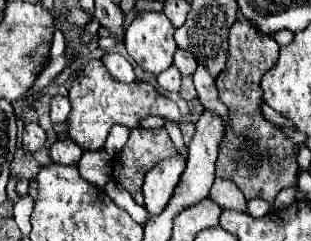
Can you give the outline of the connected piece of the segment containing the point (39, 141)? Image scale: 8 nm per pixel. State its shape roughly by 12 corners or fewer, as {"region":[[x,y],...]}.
{"region":[[25,125],[23,149],[41,151],[45,131],[41,125]]}

